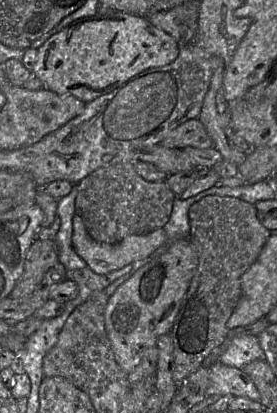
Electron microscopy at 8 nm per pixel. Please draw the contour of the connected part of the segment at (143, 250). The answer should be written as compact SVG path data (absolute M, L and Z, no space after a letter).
M75 214L73 216L72 245L75 252L96 274L105 275L119 270L126 265L132 265L135 261L144 259L163 245L166 241L166 233L163 228L156 229L144 235L129 235L116 244L100 243L94 240L87 232L82 218Z

